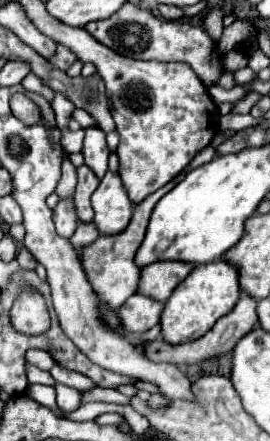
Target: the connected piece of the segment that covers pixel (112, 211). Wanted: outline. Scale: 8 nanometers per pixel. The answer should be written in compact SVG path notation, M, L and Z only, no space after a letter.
M106 173L100 181L98 189L92 195L94 219L92 223L100 231L100 235L116 235L124 231L130 223L132 201L116 173Z

